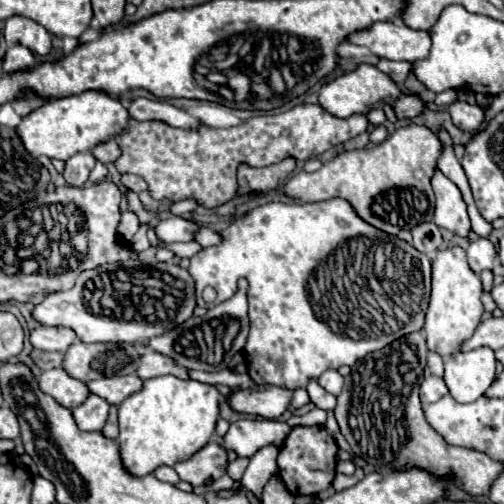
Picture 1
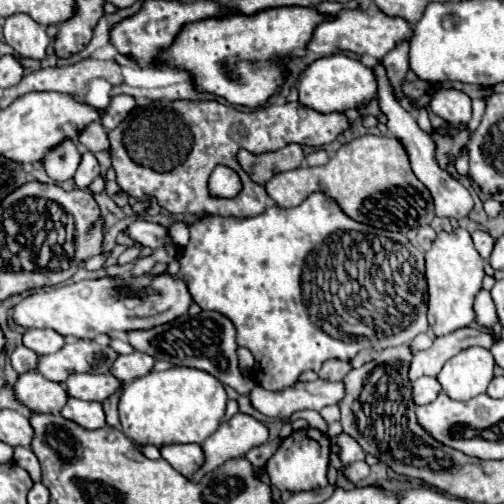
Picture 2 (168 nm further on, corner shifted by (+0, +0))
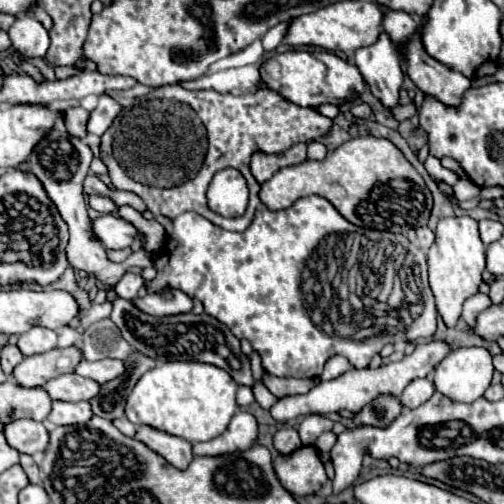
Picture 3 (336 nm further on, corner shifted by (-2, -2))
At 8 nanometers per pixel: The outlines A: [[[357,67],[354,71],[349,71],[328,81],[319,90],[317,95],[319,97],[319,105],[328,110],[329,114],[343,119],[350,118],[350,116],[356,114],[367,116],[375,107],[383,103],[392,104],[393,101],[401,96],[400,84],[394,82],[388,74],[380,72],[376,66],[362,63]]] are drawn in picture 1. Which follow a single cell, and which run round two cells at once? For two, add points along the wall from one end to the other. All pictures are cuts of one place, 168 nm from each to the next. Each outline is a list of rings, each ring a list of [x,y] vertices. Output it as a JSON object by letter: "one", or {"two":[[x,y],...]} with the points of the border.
{"A":"one"}

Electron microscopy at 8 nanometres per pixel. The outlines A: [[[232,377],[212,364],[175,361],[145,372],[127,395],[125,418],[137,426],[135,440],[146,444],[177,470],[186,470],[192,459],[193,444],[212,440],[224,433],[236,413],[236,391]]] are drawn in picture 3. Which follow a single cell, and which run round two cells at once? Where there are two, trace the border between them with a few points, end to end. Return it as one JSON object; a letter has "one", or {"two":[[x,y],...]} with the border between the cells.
{"A":{"two":[[137,427],[139,425],[150,425],[155,429],[182,437],[192,444]]}}

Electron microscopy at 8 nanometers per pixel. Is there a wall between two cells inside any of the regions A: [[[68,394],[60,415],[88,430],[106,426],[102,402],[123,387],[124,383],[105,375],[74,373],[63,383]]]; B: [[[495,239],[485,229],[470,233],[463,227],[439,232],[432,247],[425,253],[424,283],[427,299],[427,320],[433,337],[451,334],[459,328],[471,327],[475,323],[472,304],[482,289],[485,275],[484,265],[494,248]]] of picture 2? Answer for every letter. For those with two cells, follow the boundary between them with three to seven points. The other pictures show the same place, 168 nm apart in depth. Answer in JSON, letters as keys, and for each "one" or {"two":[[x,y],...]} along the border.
{"A":{"two":[[69,397],[99,401],[101,403]]},"B":{"two":[[471,233],[473,246],[486,261]]}}

